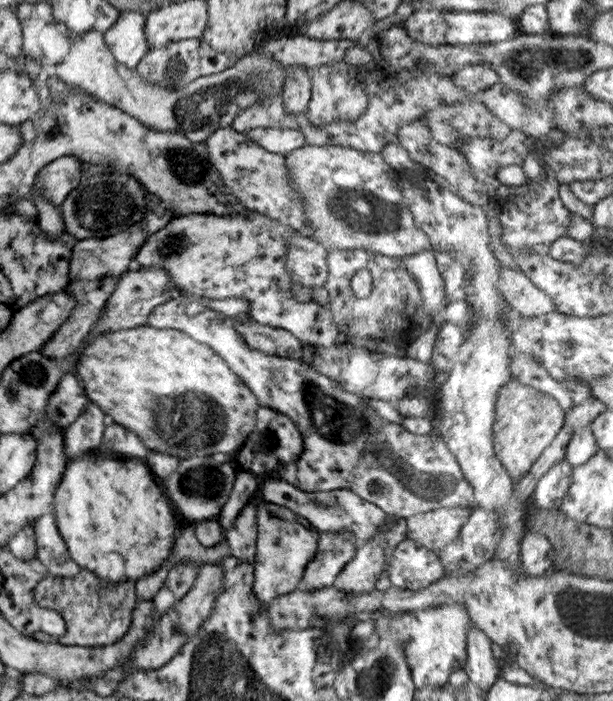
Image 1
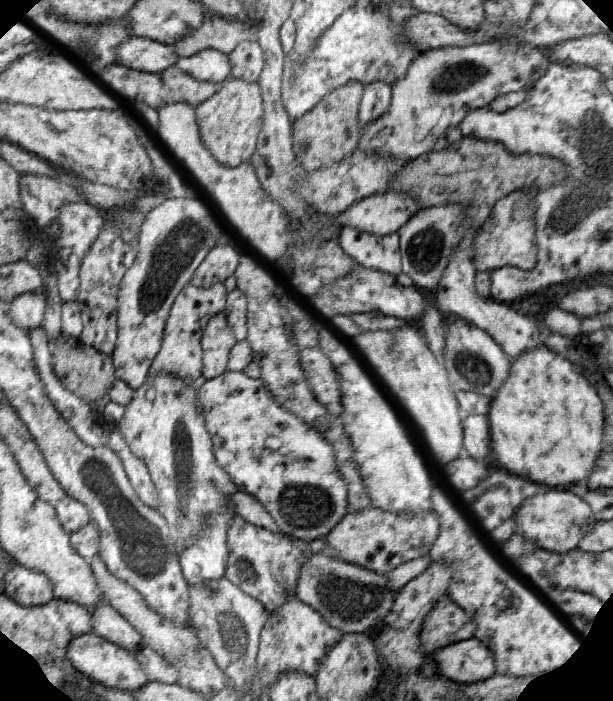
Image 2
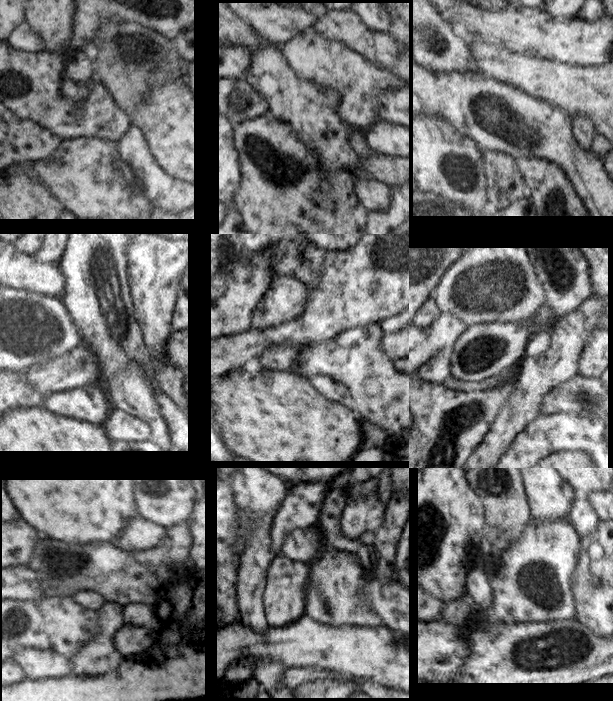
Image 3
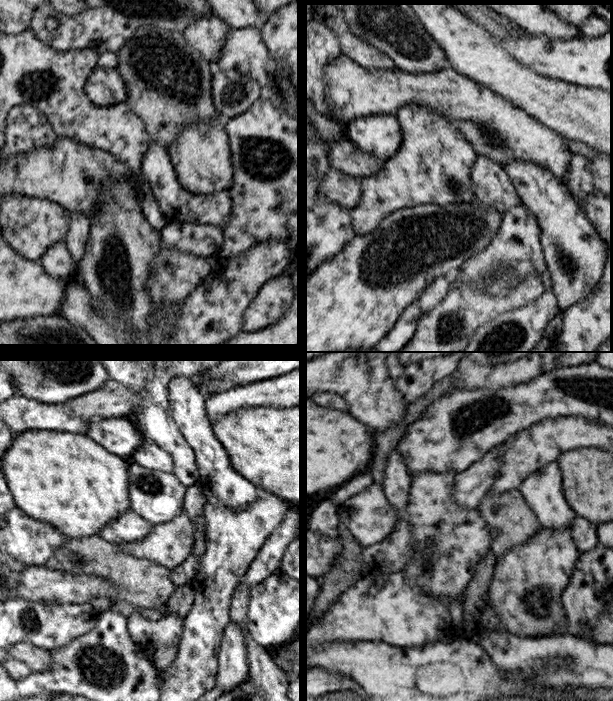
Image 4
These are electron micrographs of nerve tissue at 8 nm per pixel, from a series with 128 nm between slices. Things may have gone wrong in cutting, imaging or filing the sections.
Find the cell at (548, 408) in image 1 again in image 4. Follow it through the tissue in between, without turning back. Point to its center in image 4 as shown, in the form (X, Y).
(594, 486)

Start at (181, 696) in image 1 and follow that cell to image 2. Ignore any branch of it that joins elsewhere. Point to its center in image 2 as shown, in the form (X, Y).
(570, 115)

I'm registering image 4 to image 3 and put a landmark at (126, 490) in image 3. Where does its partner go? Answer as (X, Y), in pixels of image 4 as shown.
(123, 489)

